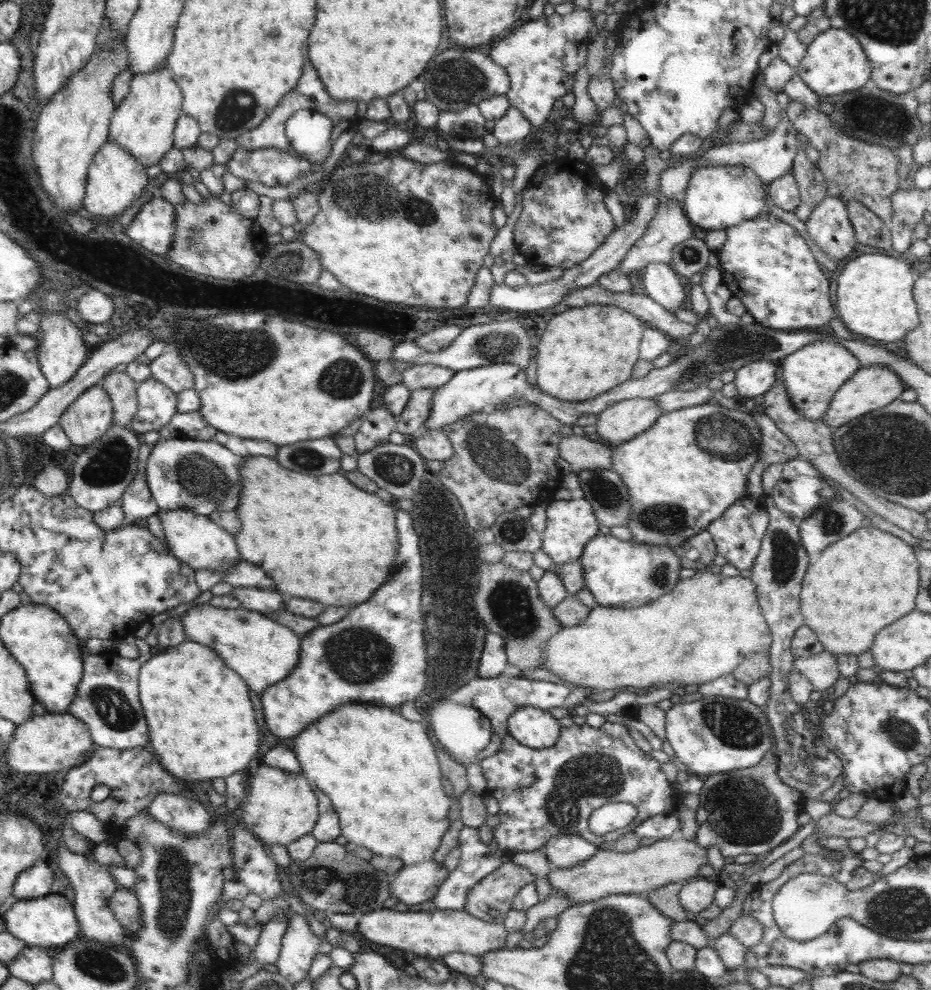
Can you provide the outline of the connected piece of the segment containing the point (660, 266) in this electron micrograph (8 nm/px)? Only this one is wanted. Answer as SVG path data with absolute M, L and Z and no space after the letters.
M656 262L643 269L640 290L664 309L674 313L684 307L688 298L688 286L684 279L666 263Z

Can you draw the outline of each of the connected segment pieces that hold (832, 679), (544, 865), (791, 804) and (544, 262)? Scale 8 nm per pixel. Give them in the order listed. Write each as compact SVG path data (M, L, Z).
M826 650L806 658L794 658L793 666L808 678L814 690L825 694L831 692L841 675L836 657Z
M540 849L508 854L508 860L526 867L531 874L535 875L534 884L541 900L547 900L547 898L554 894L554 890L546 881L548 871L552 869L552 865L548 857Z
M770 750L756 766L703 777L700 807L695 810L698 830L693 841L702 848L718 848L724 857L754 854L761 858L792 837L800 828L798 816L807 800L802 792L780 779L777 762Z
M566 156L543 163L522 190L515 214L513 239L527 265L533 269L553 267L565 271L587 259L613 227L604 202L609 191L594 168L583 160Z

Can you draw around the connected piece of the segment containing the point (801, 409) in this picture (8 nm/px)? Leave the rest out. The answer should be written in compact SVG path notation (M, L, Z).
M834 340L810 342L777 365L792 405L801 416L814 422L822 421L836 391L861 367L852 352Z

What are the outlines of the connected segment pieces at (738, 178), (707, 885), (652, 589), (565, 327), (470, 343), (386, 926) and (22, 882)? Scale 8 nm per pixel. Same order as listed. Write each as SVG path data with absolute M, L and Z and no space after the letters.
M700 166L692 172L688 186L684 191L684 199L681 205L689 222L700 226L703 229L725 230L740 224L741 221L752 220L756 216L763 214L769 207L766 186L763 186L759 176L750 168L745 166Z
M718 879L689 880L679 893L680 905L693 917L698 917L715 902L715 893L719 885Z
M610 534L597 535L592 541L586 542L582 555L578 560L584 574L584 587L586 587L596 600L597 606L604 608L640 608L651 601L655 601L663 594L670 594L680 580L680 569L684 566L680 555L670 548L659 545L646 545L632 540L619 540Z
M618 306L574 307L550 320L536 355L536 385L548 398L582 403L630 379L646 325Z
M500 320L500 322L464 328L450 346L438 352L426 352L415 341L397 341L394 351L392 351L392 359L408 362L412 365L434 364L453 371L468 370L469 368L488 366L498 362L510 362L518 365L520 369L526 370L529 366L530 350L530 334L524 332L522 324L518 320Z
M383 908L360 916L358 922L357 931L374 944L414 952L420 957L436 960L441 960L452 952L482 957L486 952L502 949L508 935L503 924L488 923L458 910L398 912Z
M47 864L32 866L16 878L12 895L16 899L47 896L54 880L56 880L54 872Z

